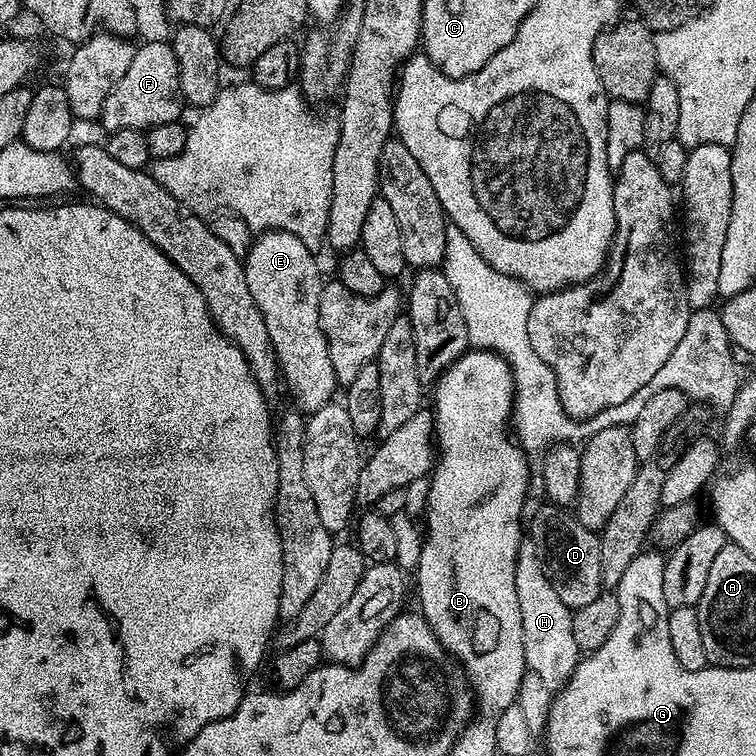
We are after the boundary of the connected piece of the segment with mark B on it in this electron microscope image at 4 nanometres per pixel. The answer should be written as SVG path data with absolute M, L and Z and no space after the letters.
M469 350L453 362L442 373L434 385L436 391L436 408L434 407L434 436L438 441L438 463L430 473L428 484L428 505L424 508L424 516L428 519L428 528L423 529L424 545L422 558L414 570L416 576L416 592L420 595L418 611L425 622L434 630L438 642L452 655L464 670L468 683L472 686L475 703L484 712L498 714L506 710L506 706L516 703L516 695L522 686L522 678L528 667L522 646L522 610L518 610L518 586L514 584L516 554L520 550L526 532L520 529L520 519L524 516L524 499L528 496L528 460L524 448L510 435L510 421L513 411L513 383L511 367L498 352L491 350Z

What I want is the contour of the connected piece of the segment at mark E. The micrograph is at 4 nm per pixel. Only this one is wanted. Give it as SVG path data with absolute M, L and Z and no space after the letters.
M269 230L257 235L252 241L252 249L249 250L246 259L243 261L246 283L250 286L250 293L254 296L258 310L262 312L266 327L273 342L276 356L279 360L279 369L282 373L286 388L292 391L296 399L295 407L311 414L318 411L322 406L333 403L332 396L338 389L334 362L330 362L330 350L328 340L324 337L324 331L320 327L320 289L322 279L320 272L316 269L316 260L313 249L307 248L304 243L294 234Z

